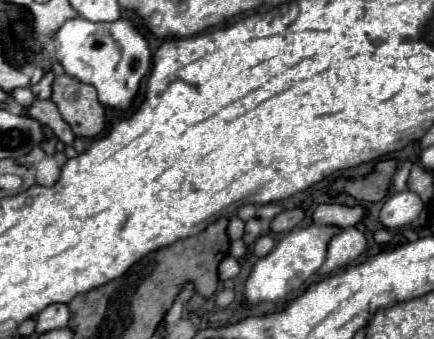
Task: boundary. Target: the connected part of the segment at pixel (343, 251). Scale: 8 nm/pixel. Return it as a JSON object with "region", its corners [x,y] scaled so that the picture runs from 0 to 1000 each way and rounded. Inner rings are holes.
{"region":[[[797,673],[774,690],[756,720],[751,773],[737,785],[737,808],[760,808],[783,785],[806,779],[843,737],[843,696],[825,673]]]}

